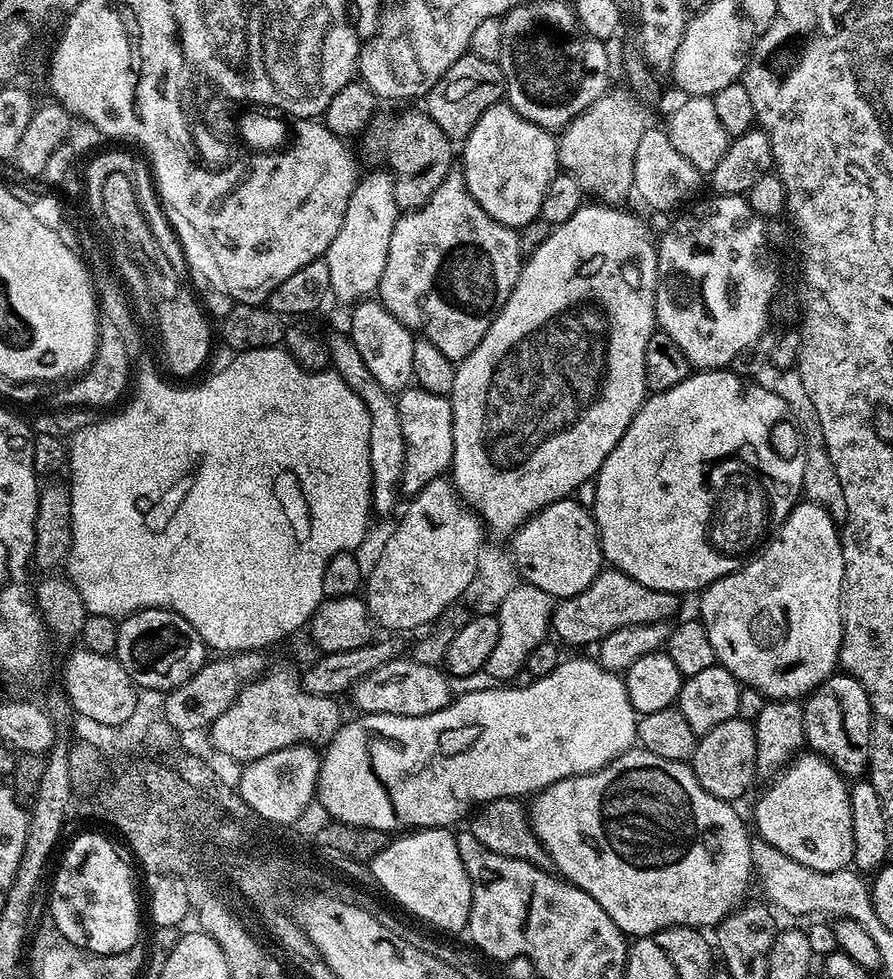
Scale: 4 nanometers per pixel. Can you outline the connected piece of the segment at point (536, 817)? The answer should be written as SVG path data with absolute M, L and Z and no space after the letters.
M633 746L628 749L627 752L623 752L618 758L614 758L606 766L602 766L596 772L590 774L582 774L581 776L571 776L570 778L562 778L558 782L554 782L550 786L543 788L541 792L535 793L531 797L530 803L527 805L528 819L532 821L532 829L534 830L540 844L543 845L547 857L556 863L559 875L563 879L567 880L569 884L575 884L576 887L581 888L586 894L590 894L590 898L594 898L598 902L598 906L602 906L602 910L606 910L606 914L610 914L610 918L615 924L620 927L621 932L628 938L639 938L641 936L653 936L655 932L663 932L666 928L694 928L697 930L705 930L711 926L716 926L720 921L726 919L726 917L734 912L741 905L745 903L746 897L744 895L748 892L748 887L754 884L754 869L752 866L752 842L753 837L748 836L748 828L744 825L744 820L735 812L733 805L724 801L722 798L716 798L714 795L707 793L699 784L698 778L695 776L693 770L683 760L671 760L670 758L658 758L658 754L650 754L650 750L639 746Z

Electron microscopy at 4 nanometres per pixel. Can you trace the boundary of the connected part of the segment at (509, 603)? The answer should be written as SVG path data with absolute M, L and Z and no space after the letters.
M519 583L507 594L496 614L499 618L499 634L497 645L484 667L488 676L508 682L523 671L529 653L549 635L553 607L554 598L533 584Z

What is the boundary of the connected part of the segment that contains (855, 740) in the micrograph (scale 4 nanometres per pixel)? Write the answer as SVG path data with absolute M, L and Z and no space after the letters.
M833 674L808 693L803 706L807 747L829 760L841 776L863 777L872 763L872 703L868 700L868 689L852 676Z

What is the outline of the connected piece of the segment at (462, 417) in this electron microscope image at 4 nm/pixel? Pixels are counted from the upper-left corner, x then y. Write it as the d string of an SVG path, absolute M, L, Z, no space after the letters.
M599 202L585 203L566 222L555 225L552 232L532 252L532 257L523 261L520 277L502 310L494 318L486 338L464 360L459 361L451 394L452 417L454 418L454 454L450 479L460 499L480 517L485 529L496 536L511 537L516 529L536 512L554 502L571 497L582 482L593 479L602 462L618 446L622 434L638 414L638 410L649 395L646 386L646 342L657 331L656 285L660 283L658 274L657 237L652 237L648 224L632 212L623 212L620 206Z

